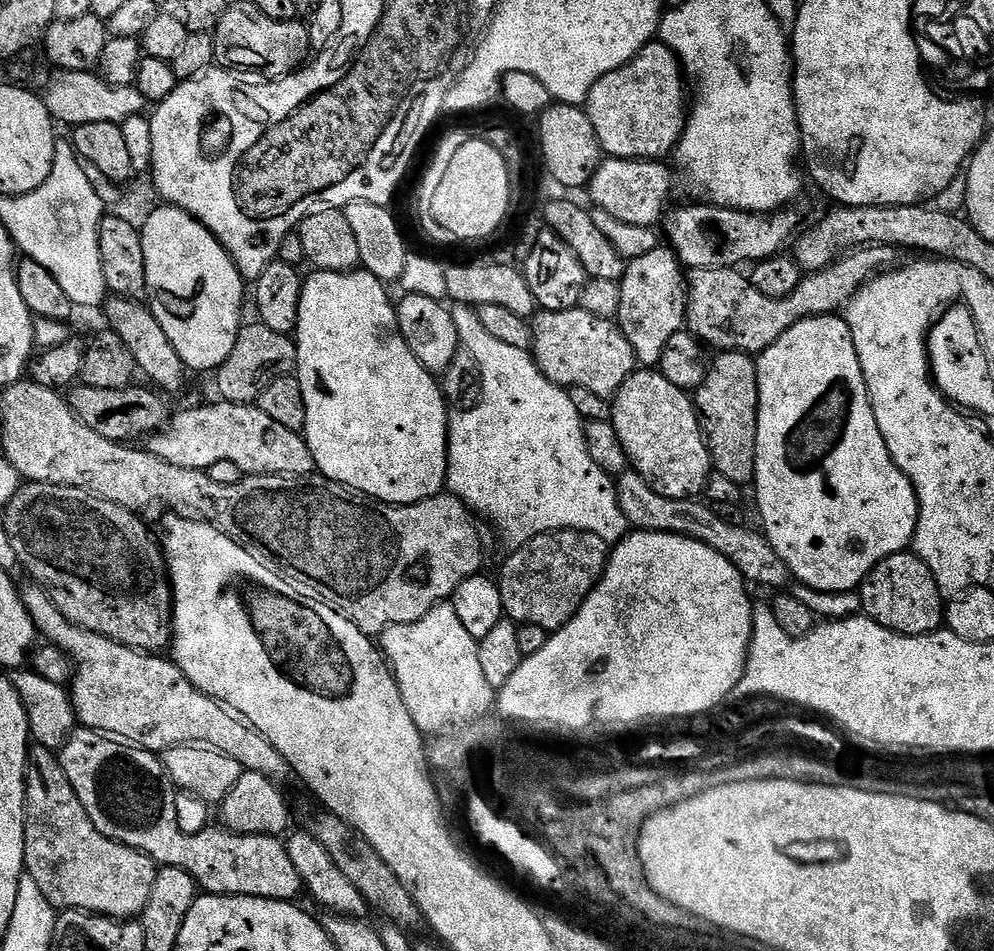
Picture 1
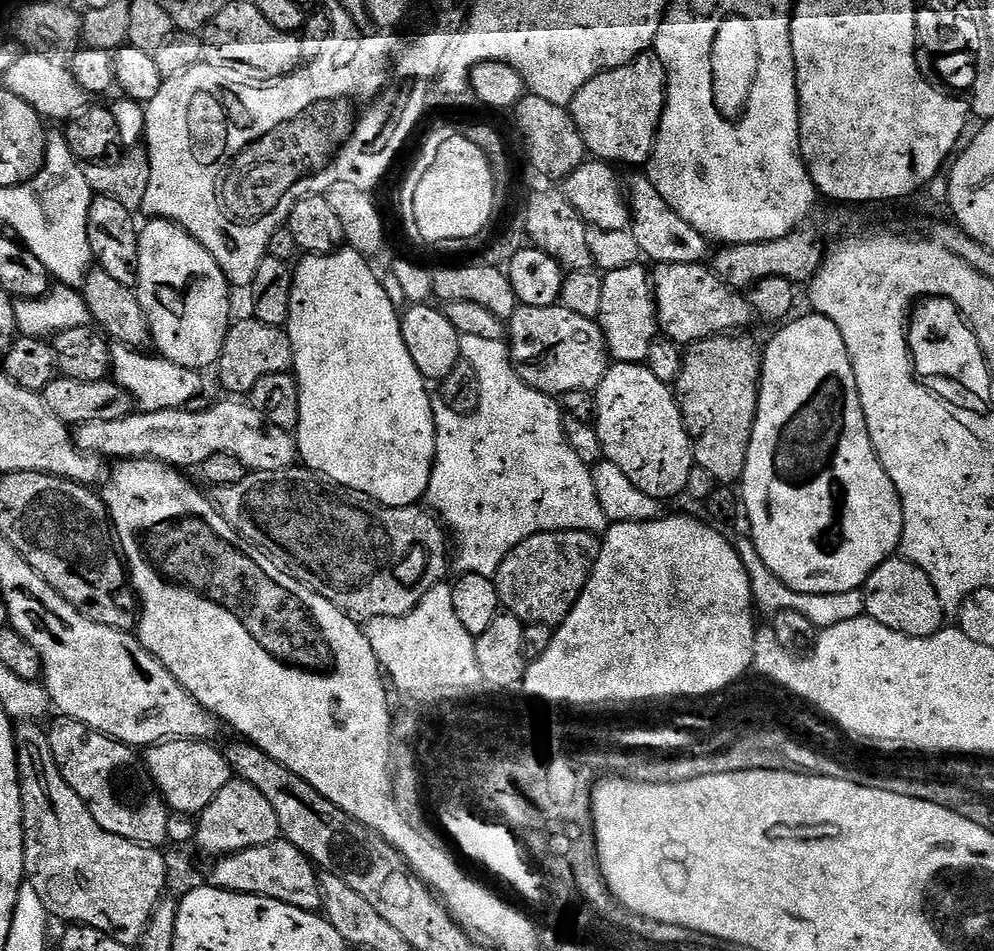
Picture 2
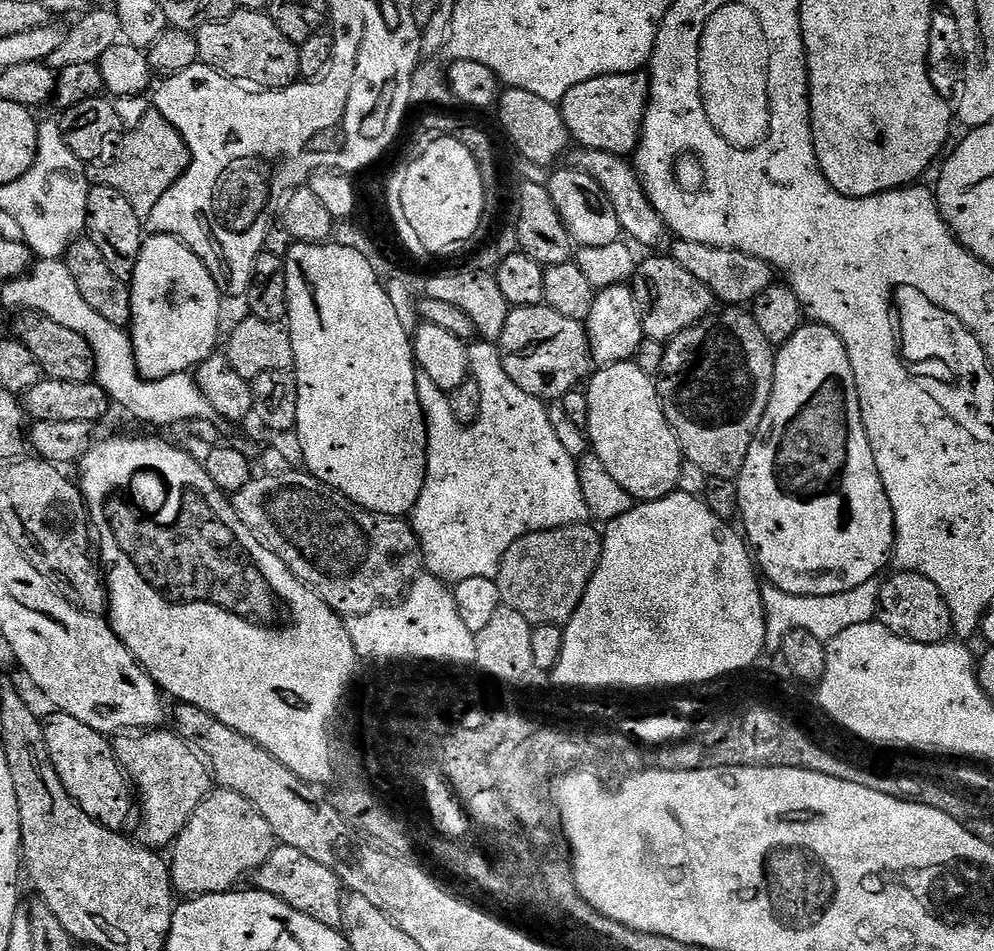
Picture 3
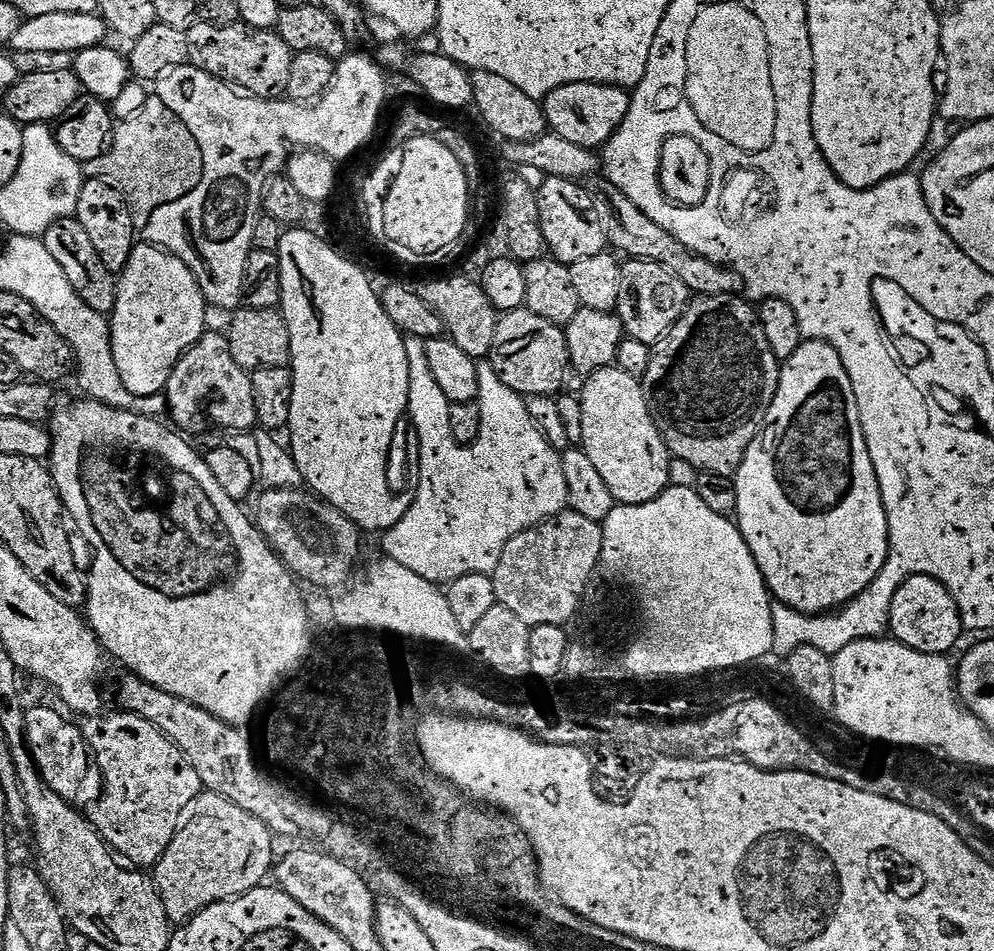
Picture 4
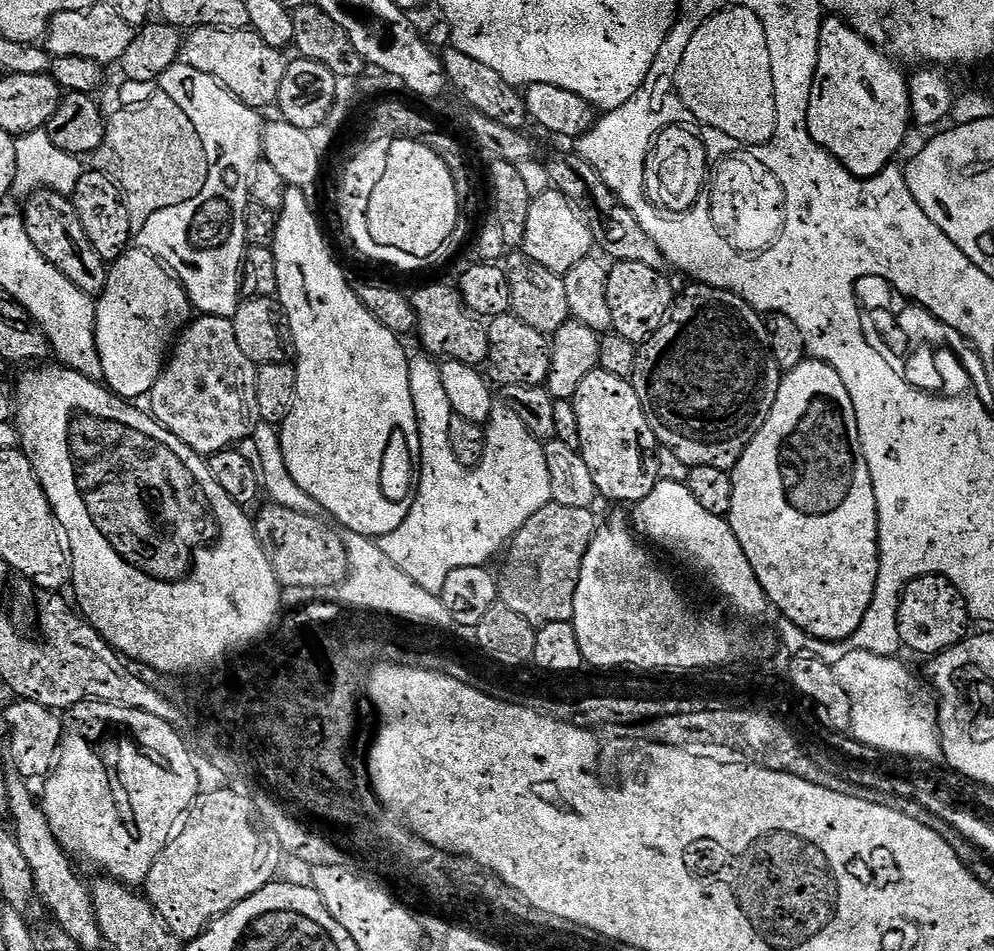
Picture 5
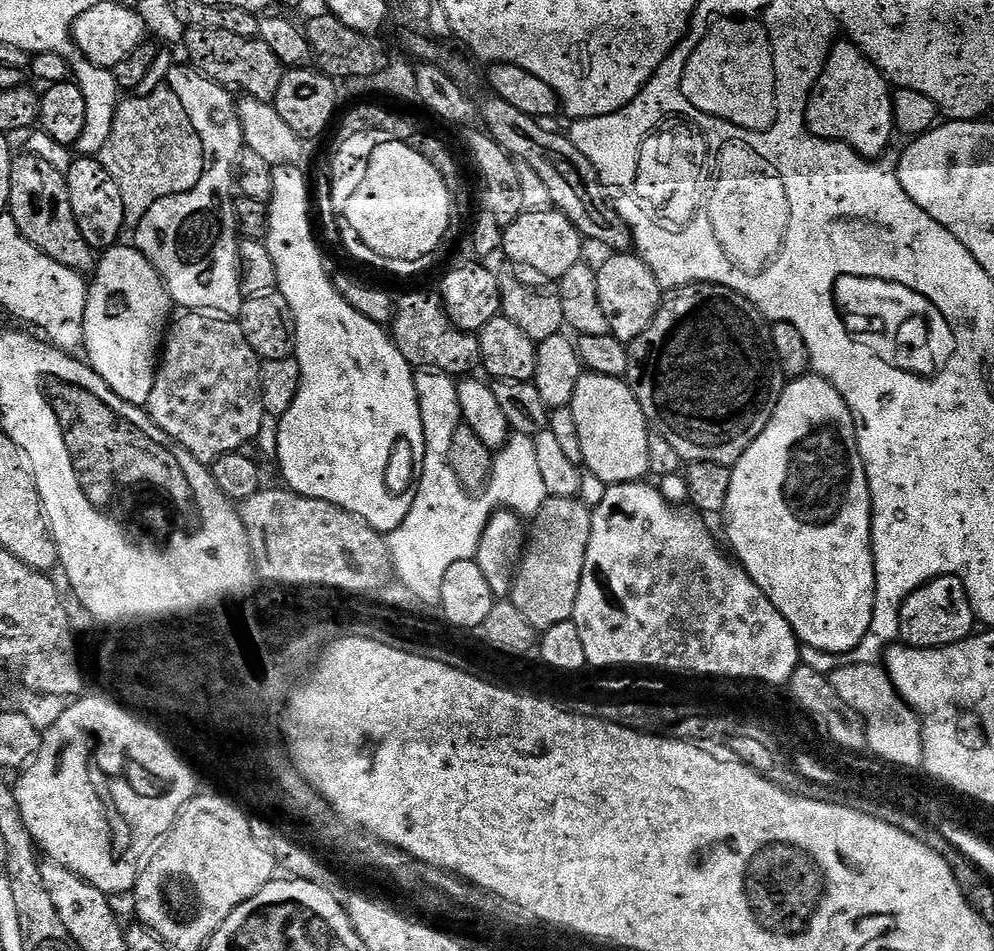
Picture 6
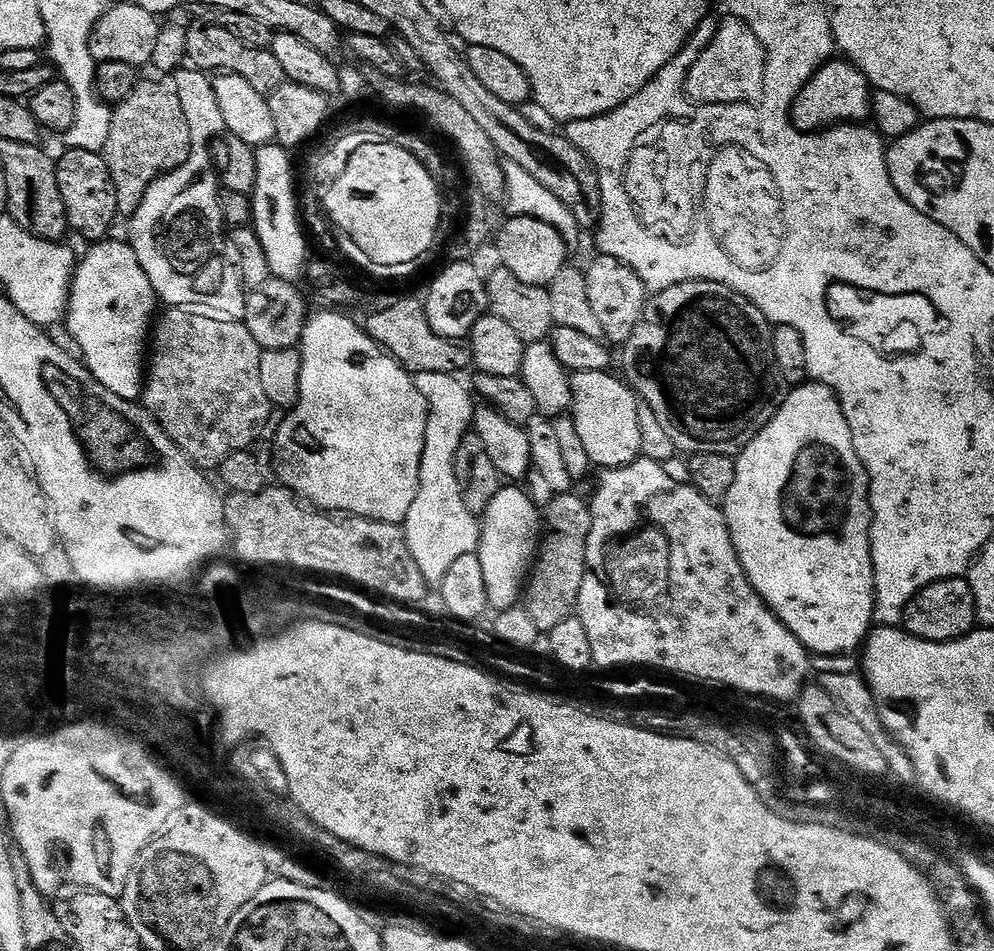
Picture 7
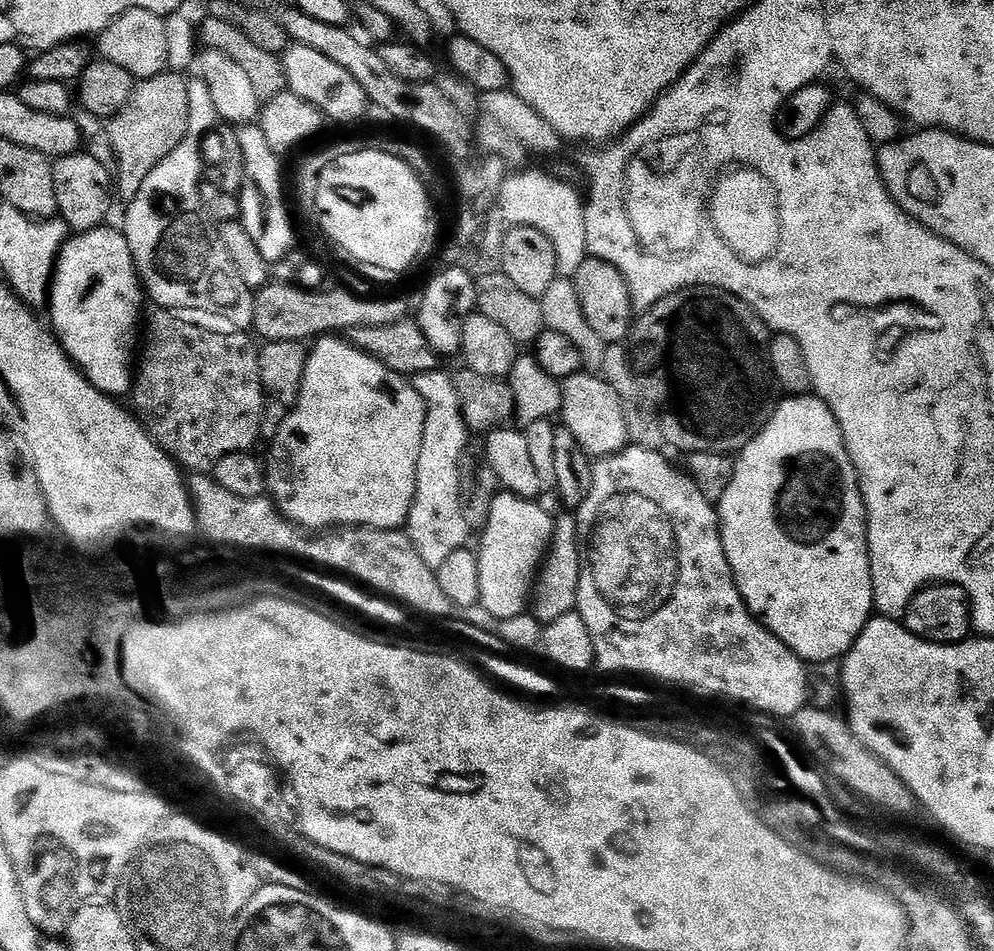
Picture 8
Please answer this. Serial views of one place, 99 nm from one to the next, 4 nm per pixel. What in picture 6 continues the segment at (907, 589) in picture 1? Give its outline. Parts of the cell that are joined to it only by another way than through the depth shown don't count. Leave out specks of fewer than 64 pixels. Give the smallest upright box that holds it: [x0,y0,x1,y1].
[899,576,978,648]

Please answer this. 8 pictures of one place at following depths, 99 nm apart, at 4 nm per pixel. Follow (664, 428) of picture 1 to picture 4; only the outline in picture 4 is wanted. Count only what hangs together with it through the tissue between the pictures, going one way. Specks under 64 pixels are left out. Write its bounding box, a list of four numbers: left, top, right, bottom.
[578,366,670,504]

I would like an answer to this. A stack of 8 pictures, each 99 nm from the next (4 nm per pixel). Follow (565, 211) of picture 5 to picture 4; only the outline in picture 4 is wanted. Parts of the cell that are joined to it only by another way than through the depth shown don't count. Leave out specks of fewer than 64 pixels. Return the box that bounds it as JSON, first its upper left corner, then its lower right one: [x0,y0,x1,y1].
[538,176,609,266]

